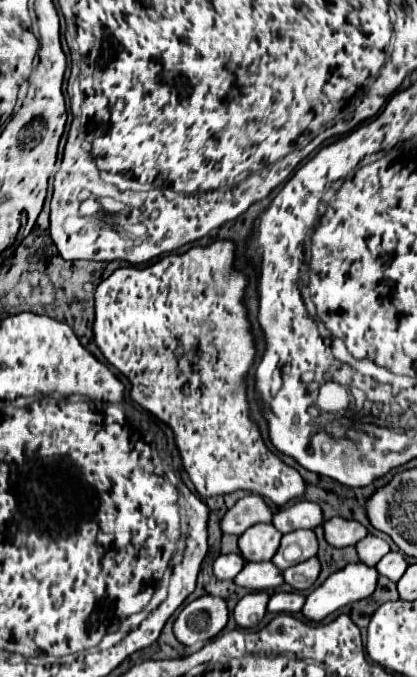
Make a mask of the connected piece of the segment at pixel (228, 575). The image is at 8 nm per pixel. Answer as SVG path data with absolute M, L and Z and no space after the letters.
M223 554L215 560L213 572L219 580L233 580L245 566L245 560L239 554Z

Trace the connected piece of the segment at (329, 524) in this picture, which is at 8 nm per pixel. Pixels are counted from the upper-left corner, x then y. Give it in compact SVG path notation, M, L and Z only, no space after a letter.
M331 518L323 524L325 540L335 548L355 546L359 540L367 536L367 528L361 522L345 520L345 518Z

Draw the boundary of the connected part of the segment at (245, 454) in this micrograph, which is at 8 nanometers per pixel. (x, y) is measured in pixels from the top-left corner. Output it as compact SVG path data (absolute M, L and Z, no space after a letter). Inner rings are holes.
M217 240L211 246L193 246L191 250L187 250L185 254L167 254L159 260L155 260L153 264L147 266L125 266L115 270L107 280L103 280L97 288L95 294L95 324L93 324L93 332L95 332L95 342L101 348L103 356L121 372L129 378L129 382L133 384L131 390L131 398L143 406L145 410L149 410L151 414L155 414L157 418L161 418L165 424L169 424L175 432L175 444L181 452L183 458L183 468L187 470L189 478L193 480L197 492L201 496L215 496L215 494L231 494L235 490L247 490L247 492L257 492L263 498L273 500L275 504L285 504L291 498L297 498L305 492L305 482L299 476L299 472L295 468L289 468L287 464L283 464L261 440L261 434L257 430L257 426L249 420L249 408L247 408L247 398L245 398L245 374L249 370L249 366L253 364L253 356L255 356L255 346L253 346L253 336L249 332L249 322L247 322L247 314L245 314L245 306L241 304L245 286L247 286L247 278L241 272L233 270L233 256L235 256L235 244L231 240ZM191 350L195 350L193 354L193 374L187 376L187 380L181 378L181 368L179 368L179 360L183 354L189 354Z

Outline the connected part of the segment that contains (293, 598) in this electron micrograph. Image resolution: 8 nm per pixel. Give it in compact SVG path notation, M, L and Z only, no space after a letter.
M277 592L271 596L267 610L275 614L281 614L281 612L295 614L295 612L301 612L303 604L305 604L305 596L299 592Z

